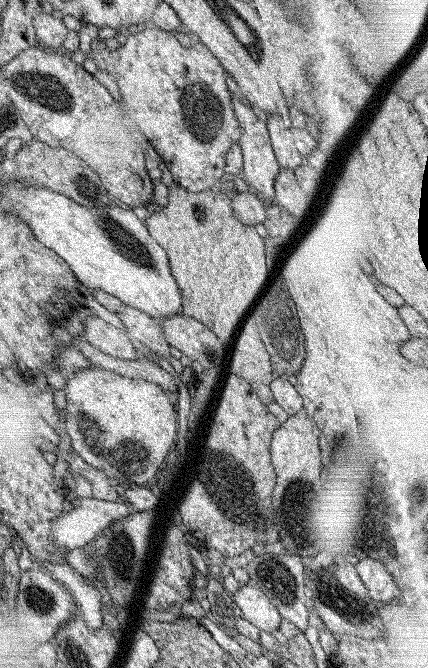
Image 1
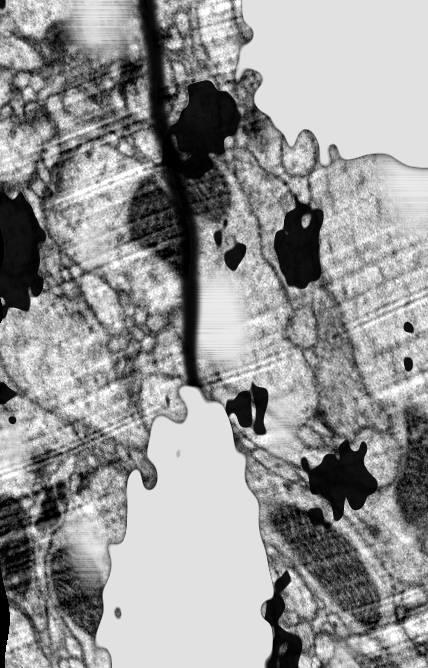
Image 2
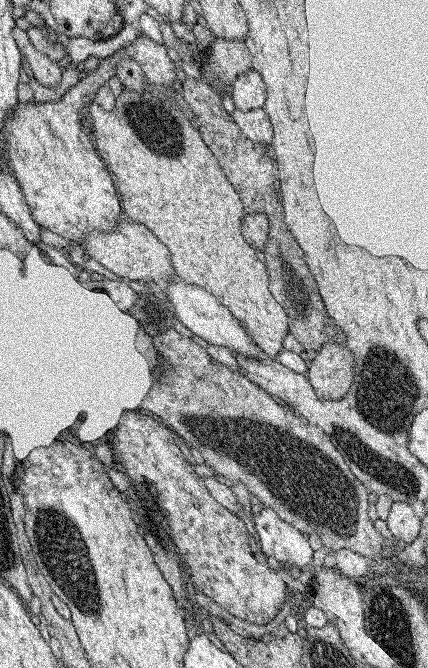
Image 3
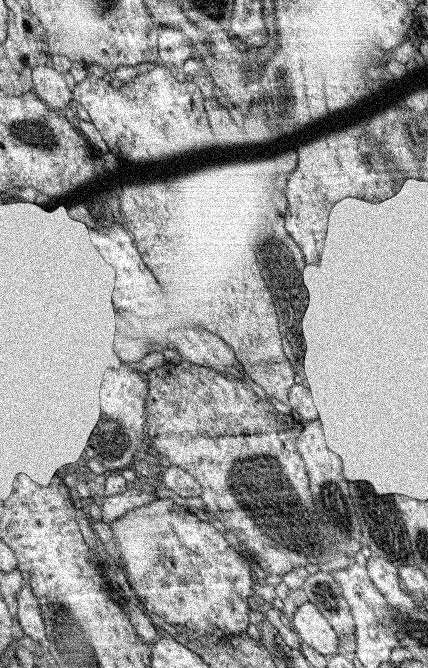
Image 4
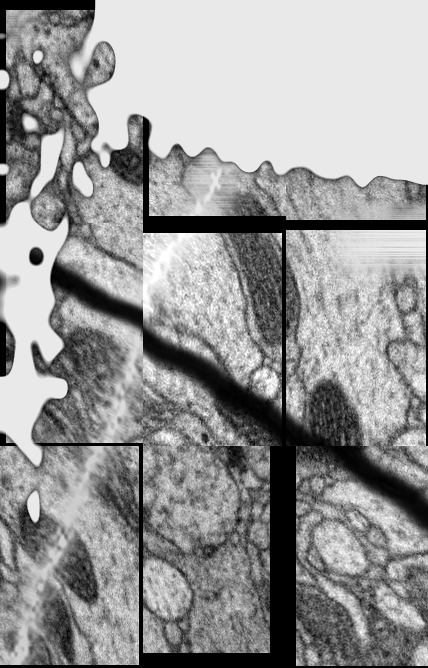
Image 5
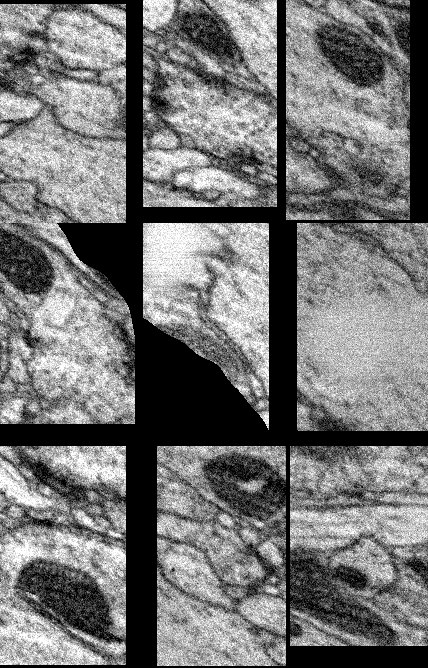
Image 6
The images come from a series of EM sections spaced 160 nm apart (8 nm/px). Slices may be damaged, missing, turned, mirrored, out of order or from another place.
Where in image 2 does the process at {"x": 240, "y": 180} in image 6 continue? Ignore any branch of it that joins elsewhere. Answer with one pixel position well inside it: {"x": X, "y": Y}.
{"x": 299, "y": 598}

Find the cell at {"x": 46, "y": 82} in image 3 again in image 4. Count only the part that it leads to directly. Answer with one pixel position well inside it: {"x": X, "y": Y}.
{"x": 50, "y": 86}

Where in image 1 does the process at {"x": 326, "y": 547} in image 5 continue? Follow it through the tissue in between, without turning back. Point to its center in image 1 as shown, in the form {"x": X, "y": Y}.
{"x": 256, "y": 608}

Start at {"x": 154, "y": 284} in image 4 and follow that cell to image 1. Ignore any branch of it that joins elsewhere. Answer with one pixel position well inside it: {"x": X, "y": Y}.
{"x": 108, "y": 246}

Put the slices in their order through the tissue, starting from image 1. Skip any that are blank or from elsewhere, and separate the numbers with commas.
1, 4, 5, 3, 2, 6

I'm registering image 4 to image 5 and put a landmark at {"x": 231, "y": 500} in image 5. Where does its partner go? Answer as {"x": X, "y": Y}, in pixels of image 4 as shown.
{"x": 254, "y": 596}

